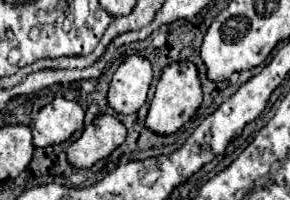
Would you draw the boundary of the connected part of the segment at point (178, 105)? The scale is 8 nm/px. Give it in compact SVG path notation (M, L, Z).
M174 62L164 68L156 84L156 92L146 116L146 128L160 136L174 134L196 114L200 104L202 104L202 88L200 88L196 66L192 62Z

